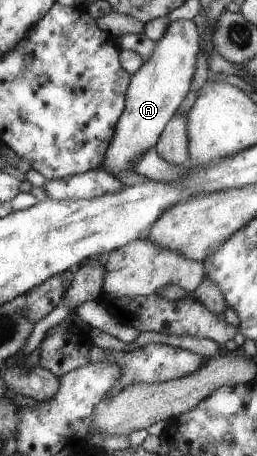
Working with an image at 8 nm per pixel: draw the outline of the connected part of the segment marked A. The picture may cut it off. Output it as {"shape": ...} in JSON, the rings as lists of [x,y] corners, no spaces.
{"shape":[[[183,18],[171,21],[165,36],[156,43],[153,57],[132,75],[125,111],[117,121],[116,132],[105,153],[102,169],[113,176],[120,171],[131,171],[139,158],[156,147],[161,133],[177,113],[192,85],[196,53],[202,45],[199,27],[192,20]]]}

